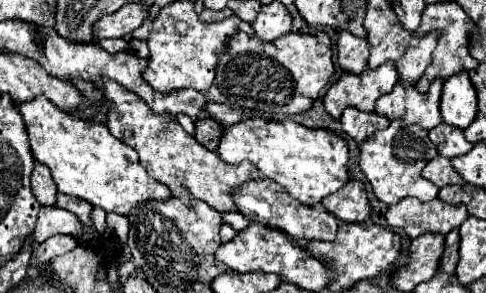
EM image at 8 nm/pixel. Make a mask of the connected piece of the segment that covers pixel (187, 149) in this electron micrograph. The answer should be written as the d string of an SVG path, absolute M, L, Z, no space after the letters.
M100 79L102 85L104 85L104 101L108 105L108 117L106 117L106 127L110 129L110 133L114 133L122 143L130 145L138 155L140 155L140 163L142 167L148 171L150 177L154 177L156 181L164 183L166 187L170 187L172 195L174 197L180 197L184 199L184 203L188 203L188 199L184 197L184 189L194 197L194 199L200 199L204 203L208 203L212 209L216 211L236 211L234 207L234 201L232 201L232 189L238 187L240 183L246 183L246 181L252 181L256 177L260 177L260 171L252 165L252 163L246 163L242 161L240 165L228 165L224 163L222 159L212 159L216 153L208 151L206 147L202 147L192 135L188 135L180 123L176 119L170 119L170 115L162 113L154 113L144 99L138 99L138 95L134 95L132 91L126 91L120 83L112 81L112 79Z

